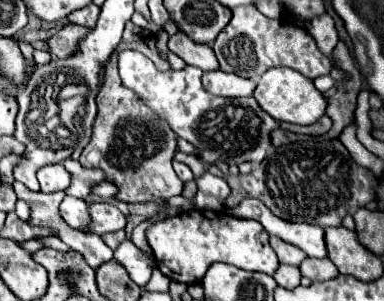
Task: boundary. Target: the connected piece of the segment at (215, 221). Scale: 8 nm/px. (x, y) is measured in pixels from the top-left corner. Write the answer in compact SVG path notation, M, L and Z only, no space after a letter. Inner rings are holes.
M199 209L183 211L175 217L151 223L145 231L145 239L153 249L153 257L159 271L165 277L181 281L185 285L199 283L209 265L217 261L235 265L245 271L261 271L267 275L273 275L279 267L277 255L269 245L269 235L267 231L263 231L259 221L239 219L229 213L199 211Z

